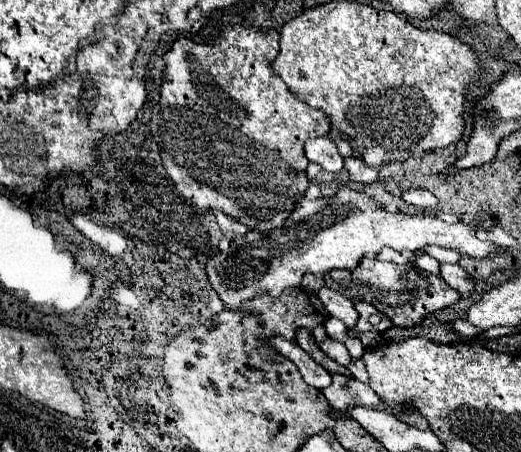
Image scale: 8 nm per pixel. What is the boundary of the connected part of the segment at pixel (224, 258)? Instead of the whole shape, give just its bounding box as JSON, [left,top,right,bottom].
[207,186,505,308]

